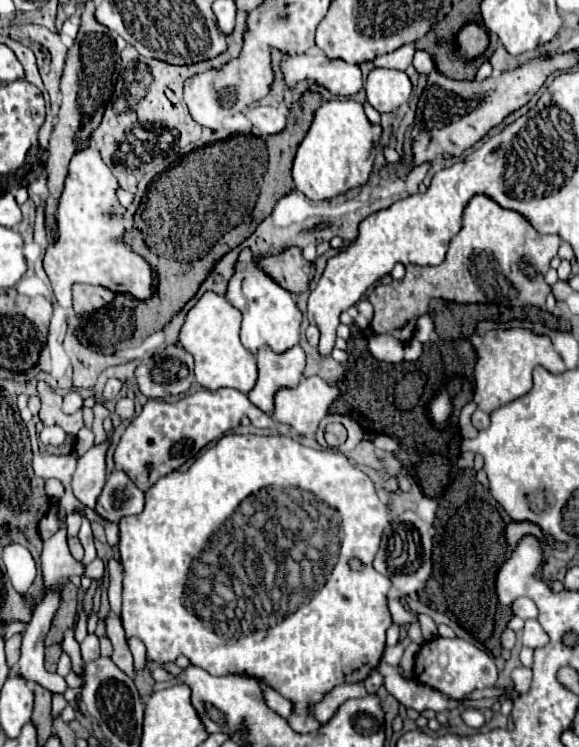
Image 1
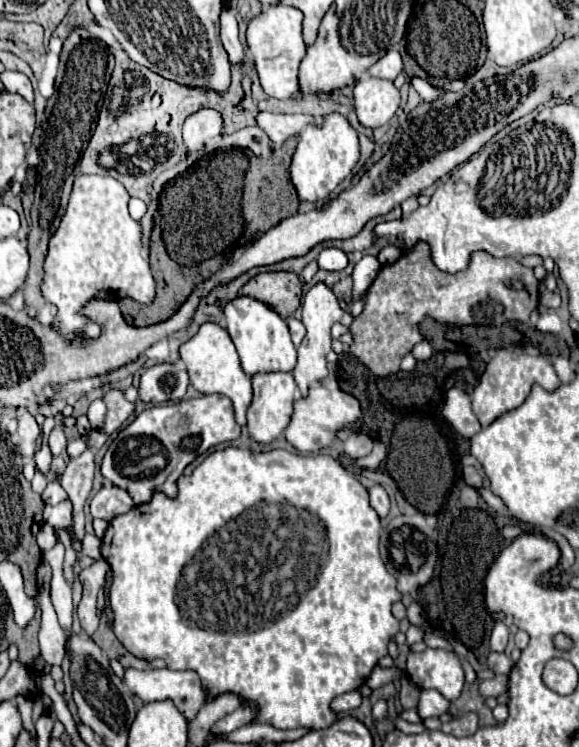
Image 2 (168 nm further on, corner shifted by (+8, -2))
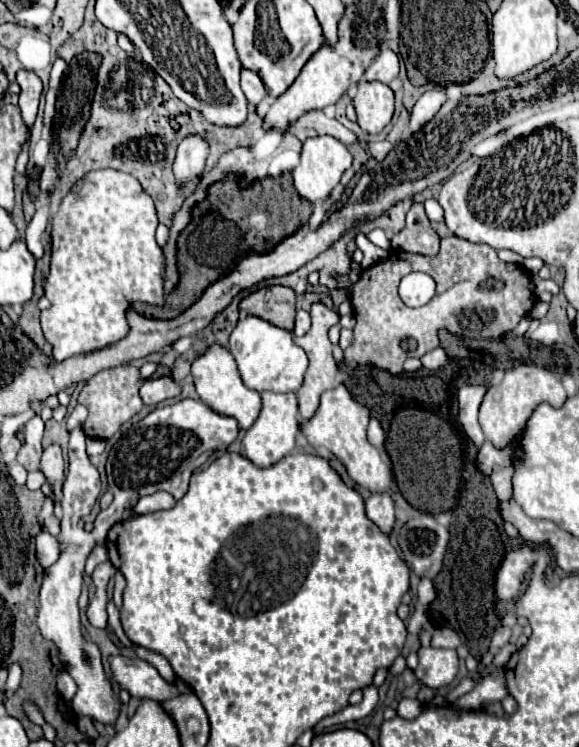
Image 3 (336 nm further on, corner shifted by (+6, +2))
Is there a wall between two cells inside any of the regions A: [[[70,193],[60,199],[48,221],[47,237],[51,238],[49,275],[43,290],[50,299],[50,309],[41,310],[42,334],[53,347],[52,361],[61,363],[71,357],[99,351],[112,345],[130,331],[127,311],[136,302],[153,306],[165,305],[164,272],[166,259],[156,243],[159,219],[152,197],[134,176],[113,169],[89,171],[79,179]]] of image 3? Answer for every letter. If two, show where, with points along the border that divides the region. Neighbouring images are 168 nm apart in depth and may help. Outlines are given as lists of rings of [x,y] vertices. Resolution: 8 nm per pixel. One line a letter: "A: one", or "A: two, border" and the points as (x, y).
A: one

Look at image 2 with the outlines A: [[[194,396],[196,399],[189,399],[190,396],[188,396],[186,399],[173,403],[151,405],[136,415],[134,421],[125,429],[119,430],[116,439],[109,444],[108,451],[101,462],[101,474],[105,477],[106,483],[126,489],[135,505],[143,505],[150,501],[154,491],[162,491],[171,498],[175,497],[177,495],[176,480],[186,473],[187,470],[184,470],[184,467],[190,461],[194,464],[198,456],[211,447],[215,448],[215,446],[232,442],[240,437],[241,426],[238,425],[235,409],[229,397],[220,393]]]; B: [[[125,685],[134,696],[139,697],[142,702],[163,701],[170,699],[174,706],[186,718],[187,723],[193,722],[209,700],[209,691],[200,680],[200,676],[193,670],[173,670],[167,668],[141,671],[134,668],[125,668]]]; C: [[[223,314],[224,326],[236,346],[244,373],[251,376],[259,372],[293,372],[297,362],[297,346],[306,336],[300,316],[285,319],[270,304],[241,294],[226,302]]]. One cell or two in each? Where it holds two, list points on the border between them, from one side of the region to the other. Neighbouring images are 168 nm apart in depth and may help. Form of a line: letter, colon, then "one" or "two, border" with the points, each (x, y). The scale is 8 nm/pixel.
A: one
B: one
C: two, border (286, 319), (291, 341), (296, 346)

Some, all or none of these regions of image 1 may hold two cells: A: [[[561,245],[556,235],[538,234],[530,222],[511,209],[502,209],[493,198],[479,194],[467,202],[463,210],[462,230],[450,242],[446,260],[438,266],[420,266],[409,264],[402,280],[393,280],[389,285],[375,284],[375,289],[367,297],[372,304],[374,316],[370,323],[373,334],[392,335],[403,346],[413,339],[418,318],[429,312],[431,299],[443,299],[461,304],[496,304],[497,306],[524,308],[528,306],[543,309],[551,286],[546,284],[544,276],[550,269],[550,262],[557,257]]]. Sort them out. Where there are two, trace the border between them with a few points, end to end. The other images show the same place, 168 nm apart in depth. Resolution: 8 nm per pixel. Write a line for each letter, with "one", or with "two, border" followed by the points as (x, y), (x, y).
A: one

